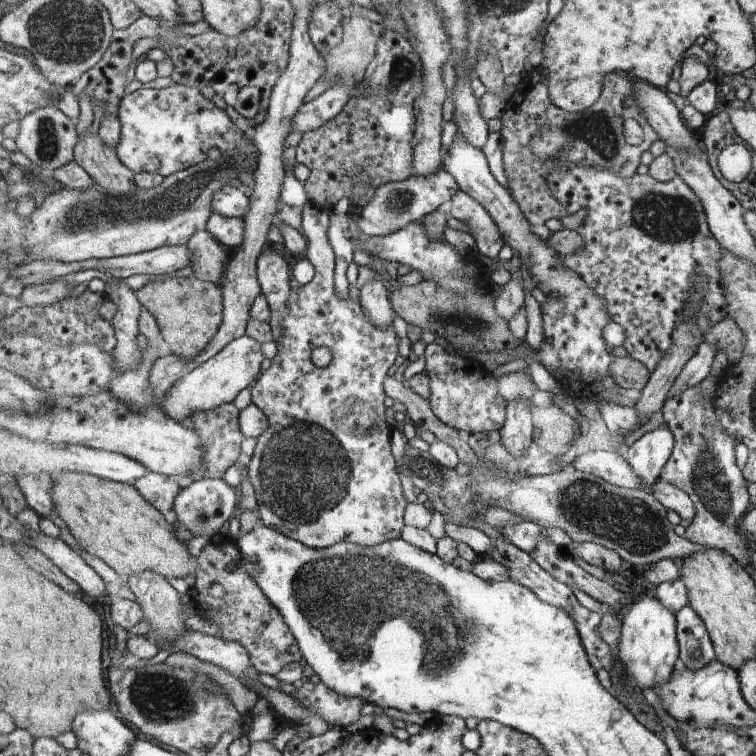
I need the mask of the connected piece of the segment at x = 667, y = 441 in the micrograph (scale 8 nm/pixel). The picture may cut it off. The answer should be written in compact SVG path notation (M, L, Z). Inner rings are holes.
M663 417L665 425L645 433L630 448L626 449L625 458L633 472L642 478L649 488L661 477L666 462L671 458L676 443L674 434Z

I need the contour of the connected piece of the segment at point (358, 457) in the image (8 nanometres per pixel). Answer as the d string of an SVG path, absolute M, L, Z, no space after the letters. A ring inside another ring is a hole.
M308 200L303 207L302 216L303 217L302 217L301 230L303 231L304 236L308 240L307 254L305 254L305 256L314 264L316 275L315 278L313 278L313 280L311 280L309 284L303 285L297 290L292 290L290 296L290 305L288 306L288 313L290 315L284 320L284 331L282 336L279 339L277 339L276 342L277 353L275 357L272 359L271 366L261 374L261 376L257 379L257 382L252 386L253 403L255 403L267 415L269 424L267 430L258 438L254 455L251 457L250 460L248 475L250 476L253 486L256 488L256 497L257 497L257 502L259 503L260 506L259 514L260 514L262 525L278 530L279 532L282 532L285 536L298 540L301 544L304 544L304 546L308 546L309 548L317 549L317 550L332 547L333 545L336 545L337 543L343 541L355 543L356 545L361 545L366 547L377 546L378 544L393 539L401 539L402 533L404 532L404 528L407 525L404 519L406 510L408 509L407 498L405 498L405 492L403 492L403 484L401 484L401 474L399 474L398 472L398 465L397 462L395 462L395 456L393 456L393 446L391 446L391 444L393 444L393 442L391 442L391 433L392 433L393 426L389 425L389 418L385 418L385 395L387 394L384 387L384 382L385 379L388 377L387 374L389 374L389 370L391 370L391 366L395 364L395 360L397 360L397 356L399 356L399 338L397 338L397 334L395 334L395 330L393 330L393 327L388 328L387 330L383 330L380 329L379 327L376 327L367 318L367 315L363 310L361 302L359 304L355 304L355 302L353 302L353 300L351 300L350 298L342 299L337 294L337 290L335 290L335 252L333 252L333 246L331 246L331 242L329 242L329 214L327 214L326 210L321 207L318 207L311 200ZM319 347L329 347L333 351L334 357L333 360L331 361L331 364L328 367L320 367L313 362L312 359L313 351Z

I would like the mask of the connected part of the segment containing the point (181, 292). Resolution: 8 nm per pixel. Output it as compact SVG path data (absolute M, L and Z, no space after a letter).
M195 276L156 280L136 290L135 294L141 306L149 307L156 314L163 342L169 344L177 356L186 359L200 355L224 321L224 290L221 285Z

